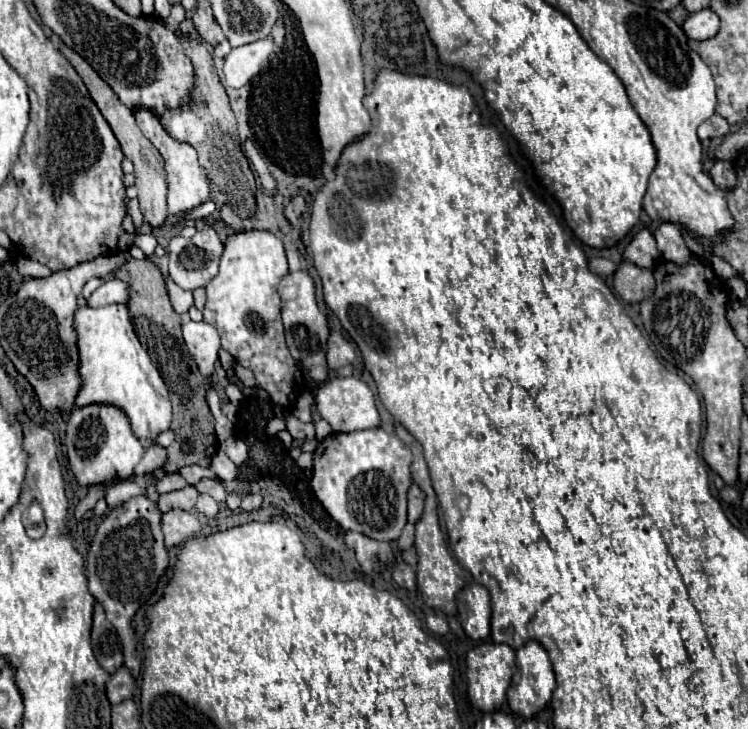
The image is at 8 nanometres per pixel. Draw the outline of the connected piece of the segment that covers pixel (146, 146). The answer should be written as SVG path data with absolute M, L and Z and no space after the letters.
M59 42L59 50L63 52L63 56L73 64L73 68L77 70L77 74L81 76L81 80L85 82L93 102L97 104L97 108L101 110L103 118L109 122L115 138L119 140L123 154L127 160L133 162L135 166L135 186L139 190L139 204L141 204L141 214L143 218L151 224L151 226L161 226L167 220L167 204L165 204L165 196L167 196L167 182L165 182L165 174L163 174L163 158L161 154L155 150L155 146L141 134L141 130L135 124L133 112L119 100L119 96L113 92L113 88L103 82L99 78L99 74L87 64L85 58L81 58L71 46L67 46L65 42Z

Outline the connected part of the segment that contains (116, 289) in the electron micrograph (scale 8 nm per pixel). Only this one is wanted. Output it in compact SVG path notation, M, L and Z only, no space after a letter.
M113 278L107 280L103 286L99 286L89 298L87 298L87 306L91 308L99 308L99 306L107 306L107 304L117 304L117 302L127 302L129 298L129 290L127 284Z

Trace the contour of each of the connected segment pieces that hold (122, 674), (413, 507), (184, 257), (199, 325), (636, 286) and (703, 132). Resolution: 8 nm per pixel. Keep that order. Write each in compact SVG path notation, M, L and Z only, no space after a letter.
M121 666L107 682L107 698L111 704L119 704L119 702L131 698L133 690L135 690L135 678L133 678L131 670L125 666Z
M411 482L411 486L409 486L407 500L409 500L409 522L415 524L423 512L423 502L425 502L425 494L421 492L421 488L415 482Z
M209 226L197 230L193 238L173 238L169 244L169 274L183 290L207 286L217 274L223 242Z
M187 320L183 324L183 338L185 344L197 362L203 376L211 376L217 362L217 352L221 348L217 330L207 322L193 322Z
M621 262L613 278L613 288L627 304L639 304L655 292L655 278L651 270Z
M713 114L709 120L705 120L701 126L699 126L699 130L697 130L697 134L699 134L699 138L701 140L707 140L707 138L721 138L721 136L725 136L729 132L729 124L727 124L727 120L723 118L723 116L719 116L719 114Z

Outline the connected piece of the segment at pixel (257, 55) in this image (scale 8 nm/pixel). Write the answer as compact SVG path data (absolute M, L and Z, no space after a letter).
M271 36L245 44L241 48L233 48L225 56L225 66L223 66L227 84L231 88L241 88L243 84L247 84L253 76L259 74L259 68L271 56L271 52L273 52Z

